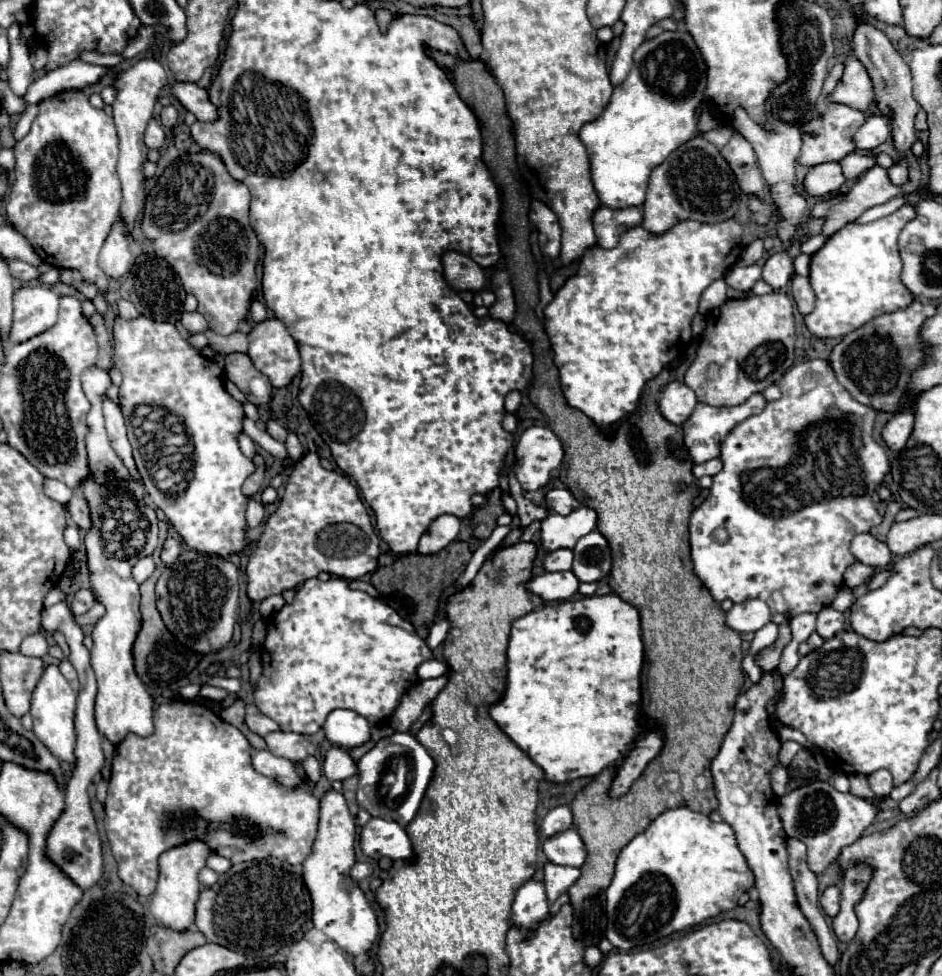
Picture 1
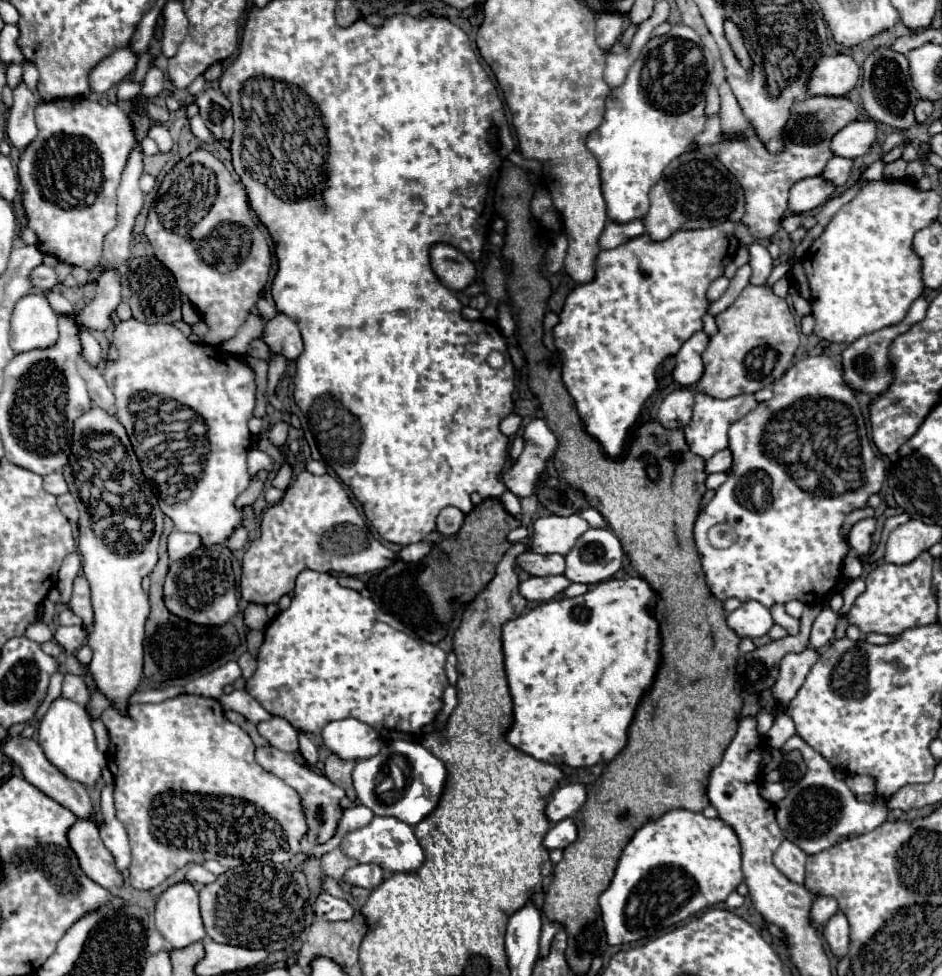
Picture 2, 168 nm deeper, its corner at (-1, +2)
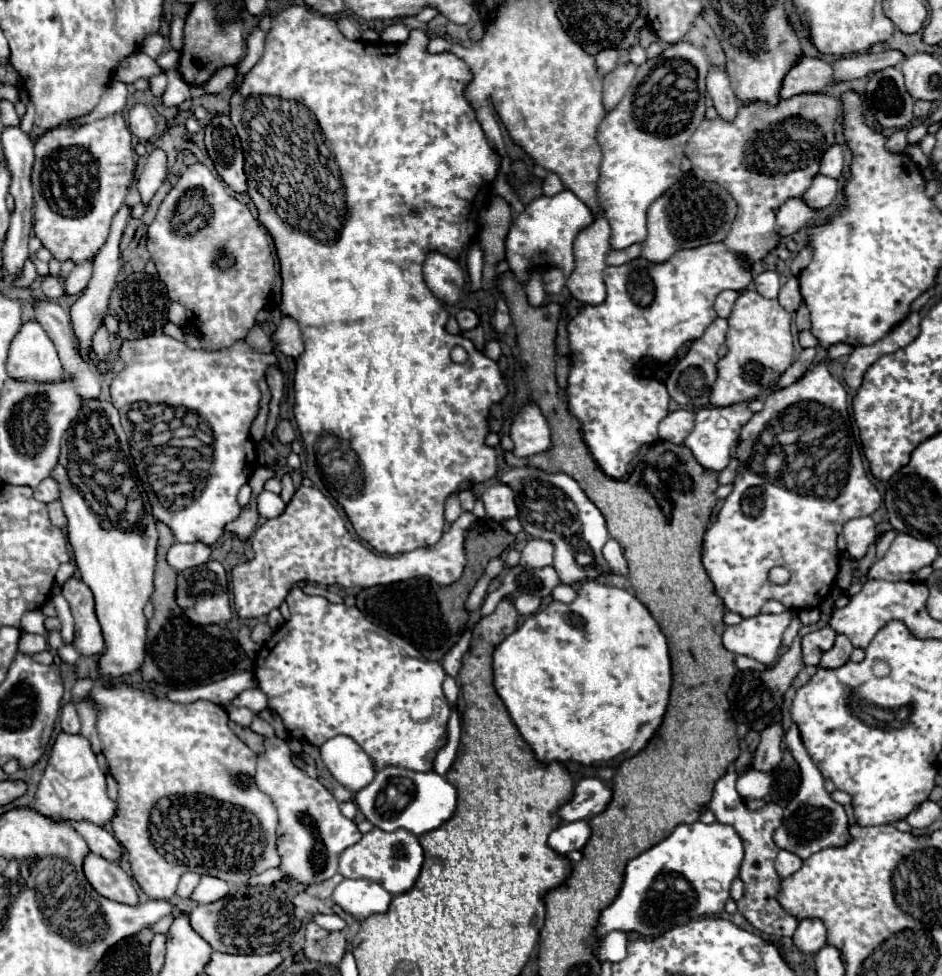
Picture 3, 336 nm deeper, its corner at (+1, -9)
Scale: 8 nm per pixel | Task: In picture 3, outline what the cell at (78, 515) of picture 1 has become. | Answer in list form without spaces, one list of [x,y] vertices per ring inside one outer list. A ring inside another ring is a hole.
[[[59,500],[49,502],[47,508],[49,508],[49,518],[51,518],[51,522],[53,522],[55,526],[59,526],[59,528],[65,528],[65,526],[67,526],[67,518],[65,518],[65,512],[63,512],[63,508],[61,508],[61,502],[59,502]]]

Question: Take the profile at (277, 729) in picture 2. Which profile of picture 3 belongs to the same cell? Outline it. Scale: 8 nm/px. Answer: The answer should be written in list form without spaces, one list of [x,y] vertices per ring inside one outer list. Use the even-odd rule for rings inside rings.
[[[255,718],[255,720],[253,720],[253,724],[251,724],[251,730],[253,730],[253,732],[257,732],[257,734],[261,734],[261,736],[265,736],[265,738],[271,738],[271,736],[275,736],[275,730],[273,730],[273,726],[271,726],[269,722],[261,720],[261,718]]]

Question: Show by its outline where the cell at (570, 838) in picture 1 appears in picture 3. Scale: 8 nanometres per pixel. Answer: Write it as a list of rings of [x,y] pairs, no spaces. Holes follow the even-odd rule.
[[[579,820],[579,822],[569,822],[569,824],[561,824],[557,826],[551,836],[549,836],[549,846],[559,852],[559,854],[567,854],[573,850],[581,850],[585,846],[585,842],[591,836],[591,828],[587,822]]]

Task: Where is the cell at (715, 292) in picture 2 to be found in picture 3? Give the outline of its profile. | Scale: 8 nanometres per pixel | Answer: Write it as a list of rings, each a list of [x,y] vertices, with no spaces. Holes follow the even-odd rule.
[[[723,290],[717,296],[717,300],[715,300],[715,312],[717,312],[717,316],[727,318],[729,312],[731,312],[731,308],[733,308],[733,304],[735,304],[735,300],[737,300],[737,296],[739,294],[735,290]]]

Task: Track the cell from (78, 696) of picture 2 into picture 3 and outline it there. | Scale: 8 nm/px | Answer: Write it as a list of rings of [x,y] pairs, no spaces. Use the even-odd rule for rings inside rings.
[[[71,702],[63,704],[63,708],[61,708],[61,728],[65,732],[79,732],[79,726],[81,726],[81,722],[79,722],[75,706]]]

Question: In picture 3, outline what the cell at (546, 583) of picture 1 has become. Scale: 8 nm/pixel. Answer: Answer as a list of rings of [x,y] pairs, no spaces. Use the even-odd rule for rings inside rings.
[[[521,594],[515,600],[515,608],[519,610],[519,614],[531,616],[531,614],[535,614],[541,608],[541,598],[539,596],[533,596],[533,594]]]

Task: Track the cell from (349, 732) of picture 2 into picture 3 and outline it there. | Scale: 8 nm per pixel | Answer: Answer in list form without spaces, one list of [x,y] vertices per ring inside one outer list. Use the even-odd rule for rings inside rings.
[[[335,736],[327,740],[321,748],[321,760],[335,776],[351,792],[361,790],[375,776],[375,766],[371,756],[349,736]]]

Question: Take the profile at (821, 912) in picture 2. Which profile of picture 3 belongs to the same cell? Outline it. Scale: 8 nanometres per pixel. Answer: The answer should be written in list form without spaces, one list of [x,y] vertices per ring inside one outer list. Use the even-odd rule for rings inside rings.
[[[805,918],[797,926],[793,934],[793,942],[805,954],[817,952],[827,944],[827,928],[819,918]]]

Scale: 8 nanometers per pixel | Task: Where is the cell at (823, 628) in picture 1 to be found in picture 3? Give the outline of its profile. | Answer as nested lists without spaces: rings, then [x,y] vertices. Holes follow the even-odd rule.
[[[827,624],[815,632],[809,632],[803,636],[803,664],[817,666],[821,662],[821,656],[825,650],[833,646],[835,630]]]

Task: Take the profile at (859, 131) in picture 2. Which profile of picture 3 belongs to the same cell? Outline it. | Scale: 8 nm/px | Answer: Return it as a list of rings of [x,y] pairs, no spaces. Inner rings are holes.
[[[833,144],[825,152],[825,156],[821,158],[819,172],[825,174],[825,176],[833,176],[833,178],[839,178],[843,174],[843,146]]]

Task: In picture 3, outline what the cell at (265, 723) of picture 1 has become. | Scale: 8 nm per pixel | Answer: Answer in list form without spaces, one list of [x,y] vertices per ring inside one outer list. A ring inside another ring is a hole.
[[[231,706],[227,710],[227,714],[229,714],[231,721],[237,722],[241,726],[251,726],[251,722],[253,722],[253,712],[249,708],[235,708],[235,706]]]

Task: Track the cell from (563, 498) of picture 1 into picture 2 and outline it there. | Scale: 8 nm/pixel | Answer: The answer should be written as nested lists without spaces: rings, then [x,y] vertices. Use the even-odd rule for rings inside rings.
[[[593,507],[583,509],[579,515],[581,515],[591,527],[603,527],[603,529],[609,529],[609,525],[607,525],[607,521],[603,519],[603,515],[601,515],[597,509],[593,509]]]

